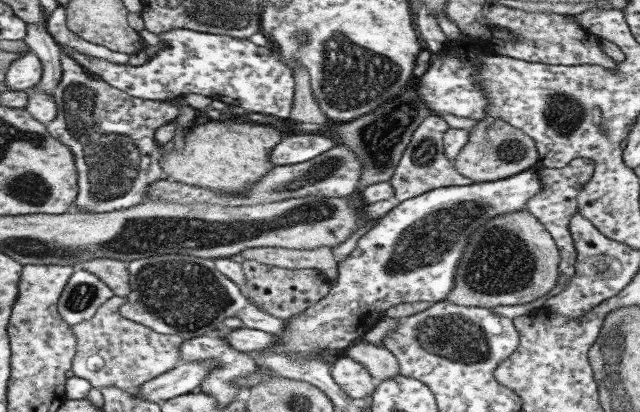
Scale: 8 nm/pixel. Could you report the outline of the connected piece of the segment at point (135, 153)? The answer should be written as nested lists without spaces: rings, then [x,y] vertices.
[[[61,52],[62,79],[52,92],[57,105],[57,116],[47,125],[48,135],[59,140],[73,153],[78,176],[78,195],[72,202],[77,212],[111,212],[129,208],[147,200],[148,186],[165,178],[160,167],[162,145],[156,142],[155,132],[161,126],[173,122],[179,114],[175,100],[143,100],[135,98],[100,78],[87,74],[85,70]]]

